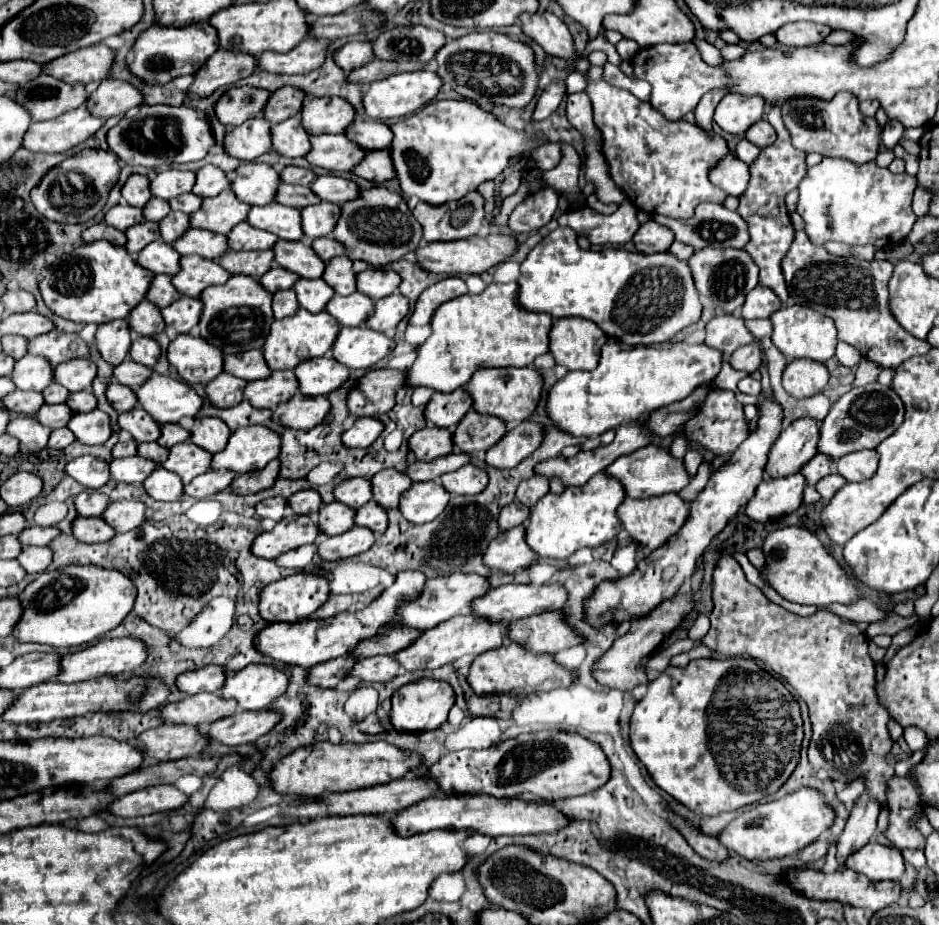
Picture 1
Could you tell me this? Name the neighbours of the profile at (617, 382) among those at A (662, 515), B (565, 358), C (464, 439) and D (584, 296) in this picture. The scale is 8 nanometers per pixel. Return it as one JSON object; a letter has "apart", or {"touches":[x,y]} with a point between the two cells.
{"A":"apart","B":{"touches":[598,360]},"C":"apart","D":{"touches":[618,340]}}

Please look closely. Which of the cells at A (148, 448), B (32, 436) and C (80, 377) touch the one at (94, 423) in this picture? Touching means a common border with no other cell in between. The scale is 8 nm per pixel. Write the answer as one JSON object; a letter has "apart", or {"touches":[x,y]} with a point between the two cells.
{"A":"apart","B":"apart","C":"apart"}

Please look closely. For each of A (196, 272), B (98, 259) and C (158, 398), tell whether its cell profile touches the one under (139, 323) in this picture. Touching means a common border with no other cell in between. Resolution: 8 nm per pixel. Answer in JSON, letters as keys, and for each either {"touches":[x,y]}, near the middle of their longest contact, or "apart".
{"A":"apart","B":{"touches":[134,307]},"C":"apart"}

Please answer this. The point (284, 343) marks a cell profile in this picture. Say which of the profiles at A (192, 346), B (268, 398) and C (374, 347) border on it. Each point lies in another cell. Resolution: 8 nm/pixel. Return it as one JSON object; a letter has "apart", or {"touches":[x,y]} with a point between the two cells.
{"A":"apart","B":{"touches":[282,370]},"C":{"touches":[334,339]}}

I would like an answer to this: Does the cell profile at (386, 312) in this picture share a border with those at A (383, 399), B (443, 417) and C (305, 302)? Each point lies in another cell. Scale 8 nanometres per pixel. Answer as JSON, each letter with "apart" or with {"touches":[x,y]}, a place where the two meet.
{"A":"apart","B":"apart","C":"apart"}

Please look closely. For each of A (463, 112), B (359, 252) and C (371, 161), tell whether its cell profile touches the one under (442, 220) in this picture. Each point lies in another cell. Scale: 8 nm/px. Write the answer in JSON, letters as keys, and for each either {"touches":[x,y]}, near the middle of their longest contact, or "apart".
{"A":{"touches":[447,202]},"B":{"touches":[419,225]},"C":"apart"}

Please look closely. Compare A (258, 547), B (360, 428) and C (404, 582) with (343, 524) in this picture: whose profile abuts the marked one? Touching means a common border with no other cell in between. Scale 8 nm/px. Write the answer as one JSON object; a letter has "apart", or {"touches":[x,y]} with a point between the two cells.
{"A":{"touches":[317,526]},"B":"apart","C":"apart"}

